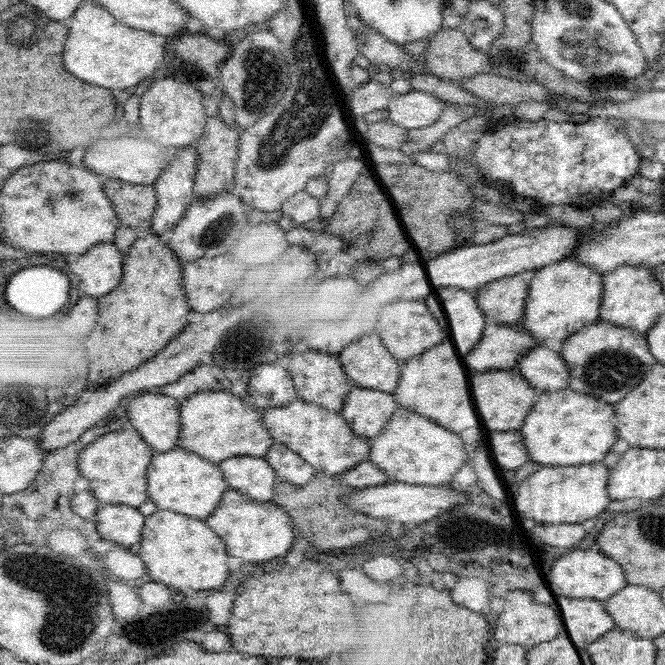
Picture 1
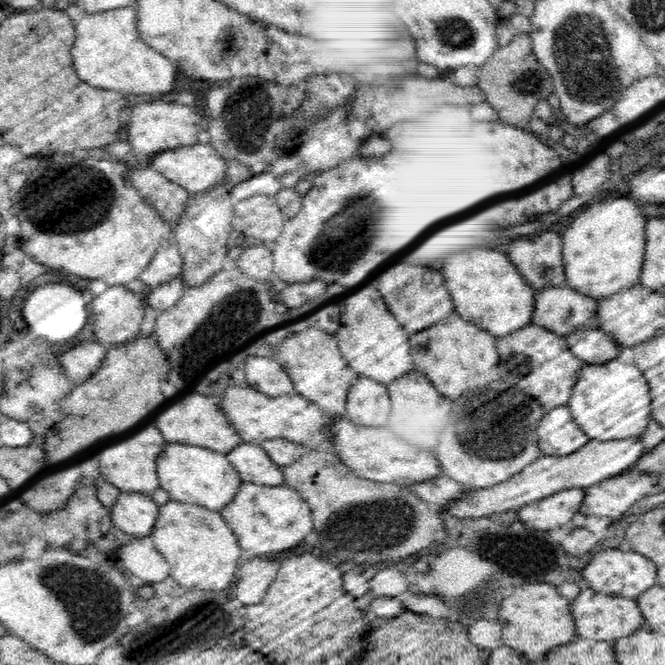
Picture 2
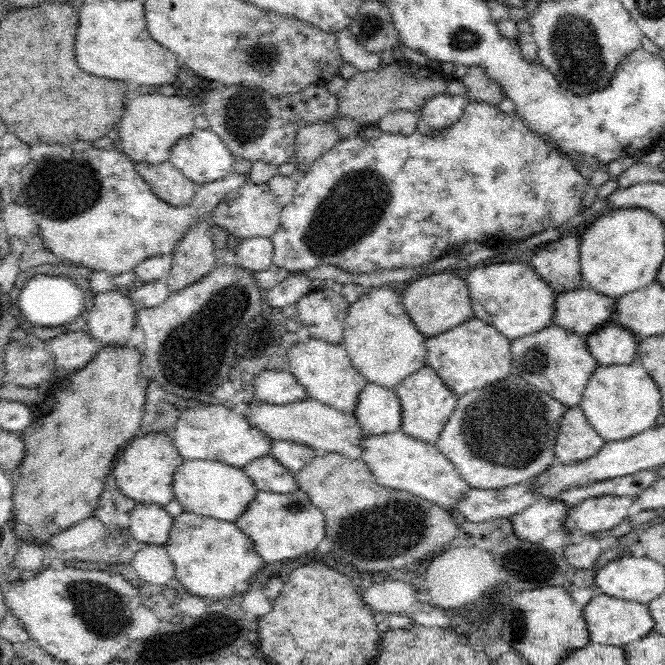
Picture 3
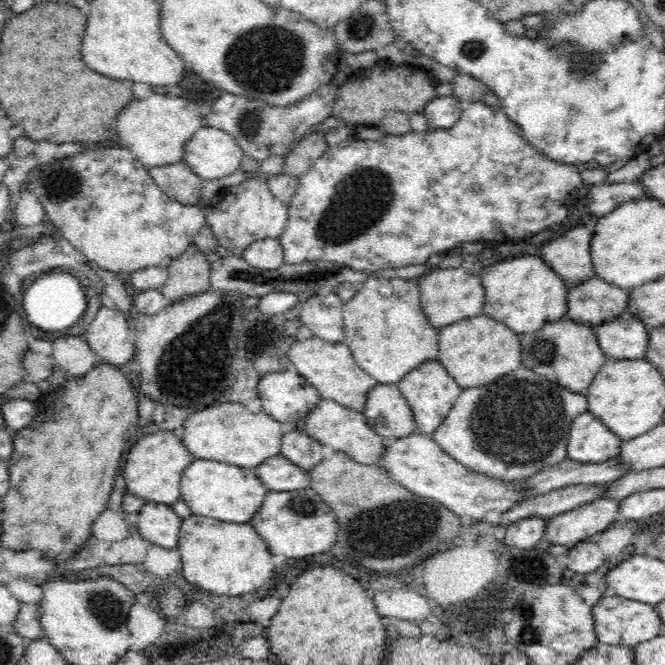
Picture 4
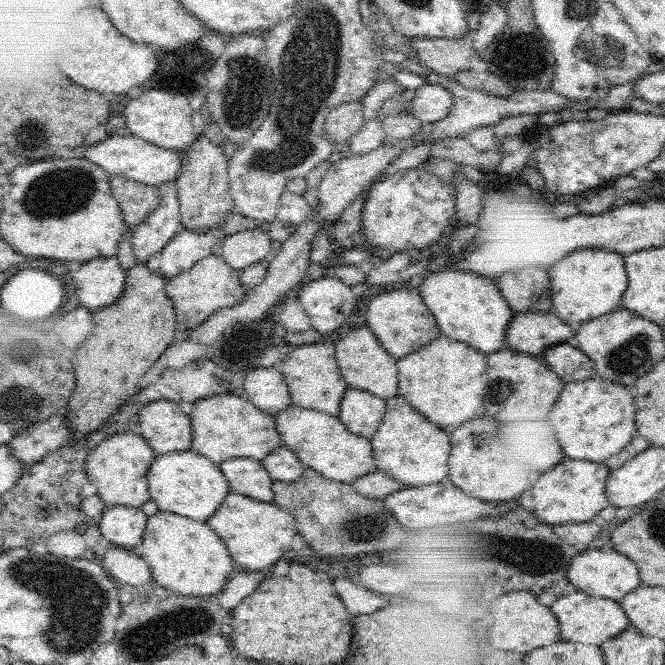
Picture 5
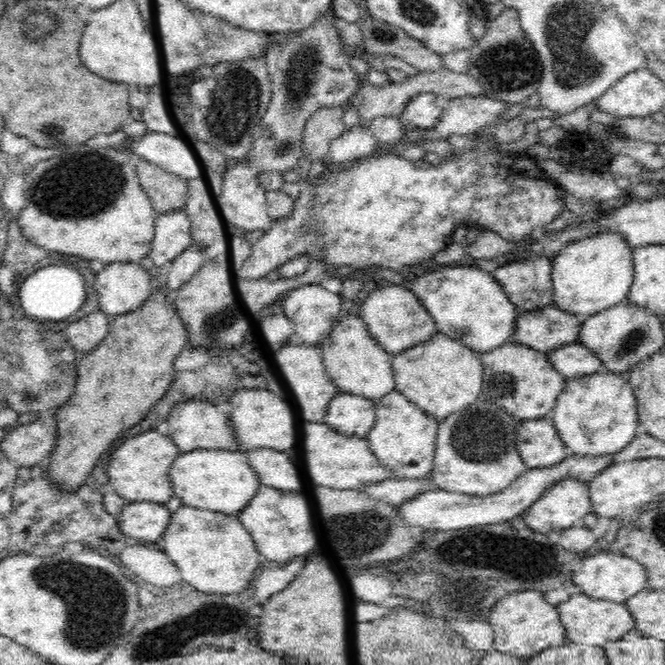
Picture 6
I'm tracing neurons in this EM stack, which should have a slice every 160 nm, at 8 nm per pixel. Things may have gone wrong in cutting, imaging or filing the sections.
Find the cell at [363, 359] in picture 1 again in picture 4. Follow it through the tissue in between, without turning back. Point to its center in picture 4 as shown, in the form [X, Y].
[384, 324]

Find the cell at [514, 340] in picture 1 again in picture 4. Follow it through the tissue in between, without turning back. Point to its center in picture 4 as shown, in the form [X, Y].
[594, 302]

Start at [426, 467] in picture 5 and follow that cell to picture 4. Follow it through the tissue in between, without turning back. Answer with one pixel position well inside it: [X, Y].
[431, 391]

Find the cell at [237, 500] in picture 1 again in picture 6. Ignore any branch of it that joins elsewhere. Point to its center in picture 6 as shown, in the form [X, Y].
[287, 523]

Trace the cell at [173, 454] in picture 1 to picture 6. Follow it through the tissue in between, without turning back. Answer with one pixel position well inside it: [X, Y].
[218, 480]

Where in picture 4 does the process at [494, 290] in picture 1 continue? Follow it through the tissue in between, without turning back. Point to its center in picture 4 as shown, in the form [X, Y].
[570, 256]

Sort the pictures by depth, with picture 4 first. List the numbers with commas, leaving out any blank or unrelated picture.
4, 3, 2, 6, 5, 1

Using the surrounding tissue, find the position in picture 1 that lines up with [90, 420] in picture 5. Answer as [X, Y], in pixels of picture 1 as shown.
[96, 418]

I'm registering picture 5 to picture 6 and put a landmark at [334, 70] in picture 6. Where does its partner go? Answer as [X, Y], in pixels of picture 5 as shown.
[344, 67]

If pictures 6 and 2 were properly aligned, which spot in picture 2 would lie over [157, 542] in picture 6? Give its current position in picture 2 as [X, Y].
[139, 536]

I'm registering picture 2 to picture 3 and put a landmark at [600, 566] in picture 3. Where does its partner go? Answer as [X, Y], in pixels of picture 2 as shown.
[597, 561]

